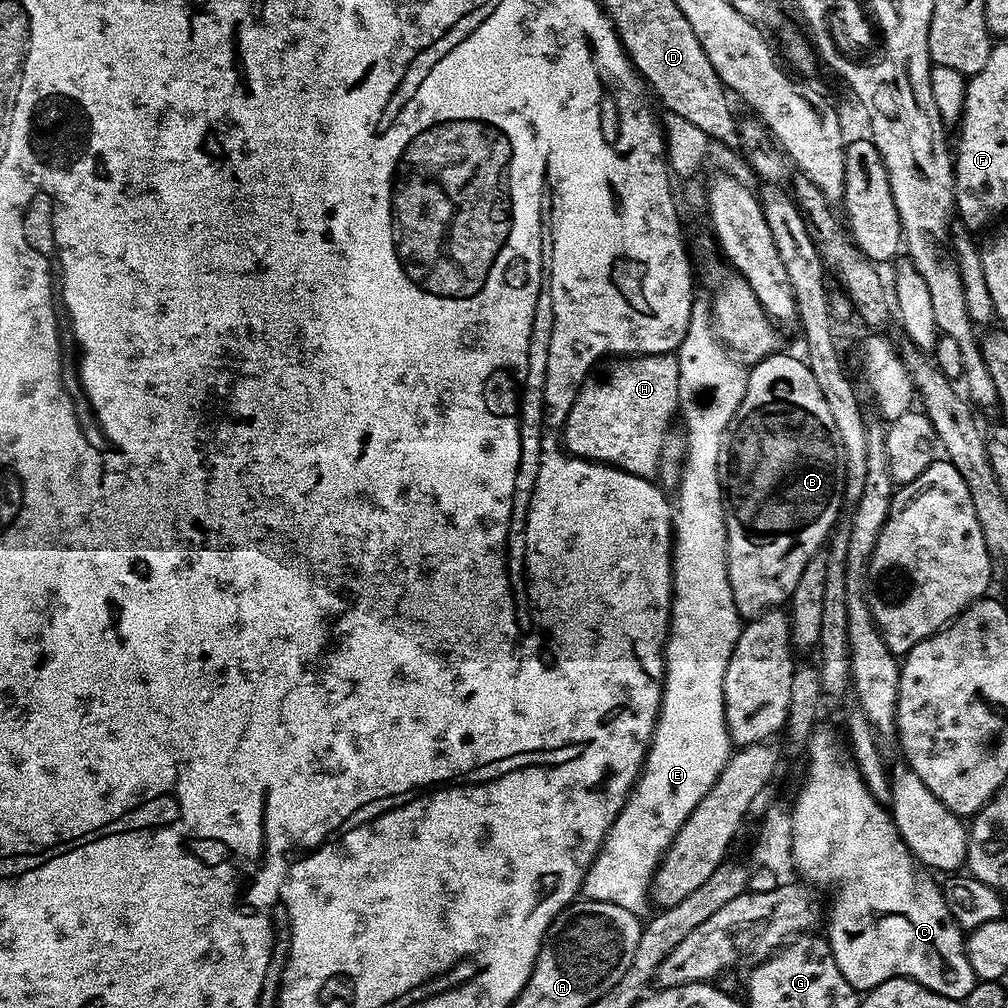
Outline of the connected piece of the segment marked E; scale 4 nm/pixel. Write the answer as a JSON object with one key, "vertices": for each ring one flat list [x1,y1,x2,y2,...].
{"vertices":[[697,295,692,301,692,313,690,322,686,326,686,334,682,338,680,347,675,351,678,360,678,394,680,403,678,409,679,419,684,419,684,428,688,433,684,440,684,469,680,472,680,485,674,492,674,515,672,517,672,527,674,529,674,547,671,549,672,557,672,606,670,609,670,619,668,621,668,642,664,645,664,694,660,697,660,715,656,718,656,731,652,733,652,743,648,745,648,754,644,757,644,766,636,786,628,794,628,799,624,802,624,807,616,815,614,823,609,824,604,833,604,842,600,846,600,851,596,853,596,859,588,867,588,872,584,876,583,895,591,900,601,900,622,906,626,910,637,914,644,914,650,905,649,892,652,887,652,873,660,865,660,857,663,856,667,848,672,845,672,839,678,834,678,830,684,825,684,820,702,802,702,798,714,786,718,774,728,765,728,758,734,751,734,745,728,737,728,727,724,721,724,695,722,694,722,678,726,674,726,666,730,662,730,654,740,637,742,627,742,617,734,602,734,594,730,590,728,581,728,535,724,529,724,503,722,502,722,486,718,482,718,446,722,446,722,434,726,434,726,426,730,418,742,406,742,398,746,394,748,385,749,369,729,349,725,348,716,335,716,329,712,327,712,306,707,295]]}

